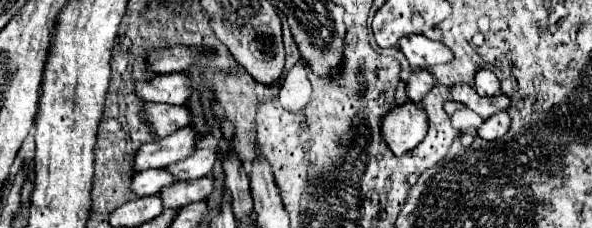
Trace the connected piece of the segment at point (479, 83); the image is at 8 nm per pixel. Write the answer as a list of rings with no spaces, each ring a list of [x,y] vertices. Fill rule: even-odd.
[[[481,69],[477,75],[475,75],[475,91],[481,95],[481,97],[493,97],[499,93],[499,79],[495,77],[493,71],[489,69]]]

